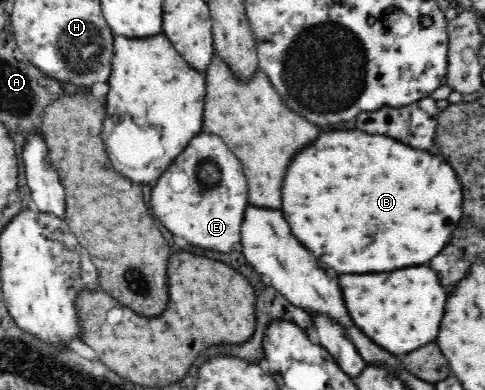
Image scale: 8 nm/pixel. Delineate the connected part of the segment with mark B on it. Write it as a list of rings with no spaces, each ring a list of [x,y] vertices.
[[[322,134],[290,166],[284,180],[284,218],[302,246],[338,274],[424,266],[444,250],[462,220],[462,180],[440,158],[384,136]]]

